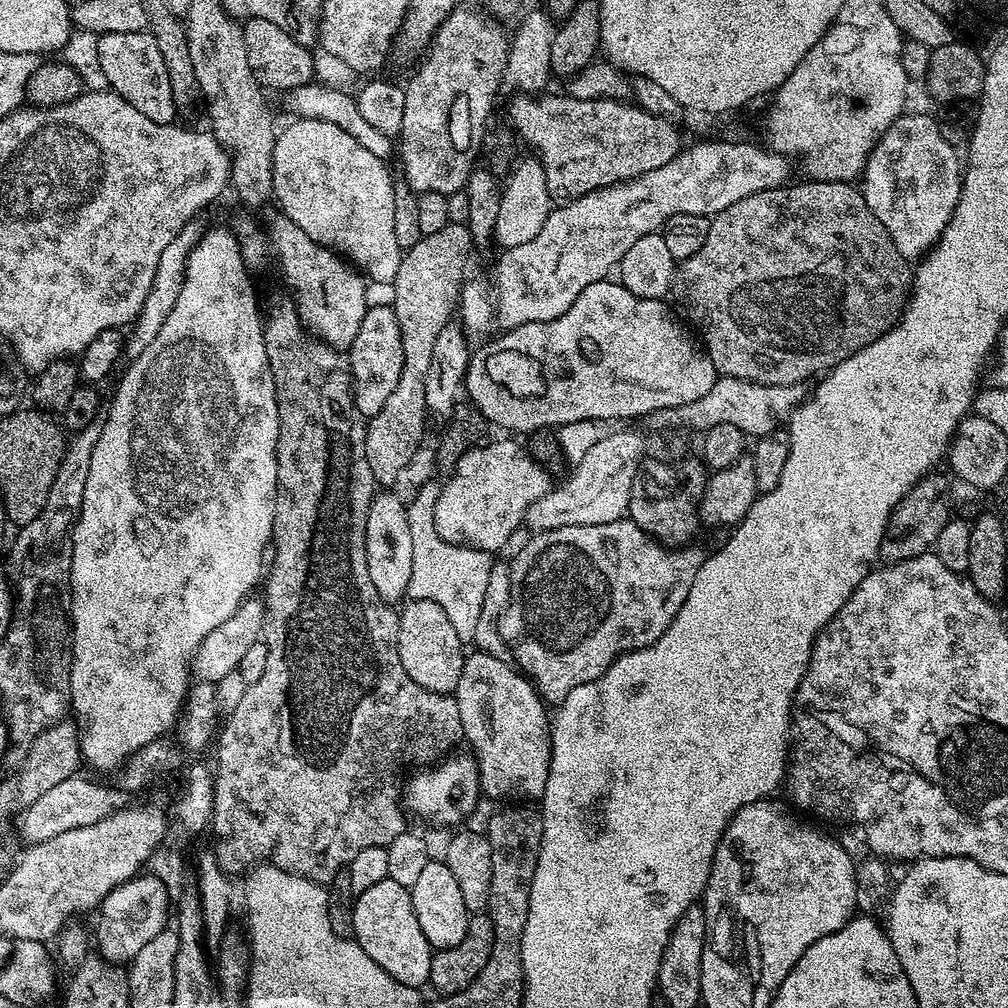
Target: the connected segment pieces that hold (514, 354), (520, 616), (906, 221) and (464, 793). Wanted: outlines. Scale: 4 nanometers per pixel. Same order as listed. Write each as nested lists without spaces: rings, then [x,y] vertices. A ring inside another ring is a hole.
[[[605,278],[590,283],[582,290],[581,294],[578,294],[578,298],[574,300],[570,309],[566,310],[565,314],[559,315],[558,318],[551,319],[550,322],[524,323],[520,327],[511,328],[492,341],[486,353],[478,354],[476,352],[471,355],[465,378],[467,397],[487,423],[494,426],[496,424],[512,432],[536,434],[559,428],[568,423],[586,421],[586,419],[620,418],[628,422],[631,421],[631,418],[646,418],[650,413],[660,409],[680,408],[682,405],[689,405],[690,402],[696,402],[702,398],[714,386],[714,382],[718,379],[718,373],[712,360],[701,347],[696,345],[695,339],[690,334],[688,337],[685,323],[678,316],[677,318],[674,316],[675,311],[671,305],[664,300],[640,299],[626,290],[619,281],[613,280],[612,282],[611,280],[613,279]]]
[[[623,518],[605,525],[562,525],[558,529],[535,533],[520,548],[520,553],[510,560],[512,589],[509,604],[499,617],[499,632],[505,645],[511,652],[511,659],[519,669],[535,685],[536,689],[549,705],[558,706],[574,690],[574,686],[582,686],[586,682],[594,682],[594,678],[602,678],[609,666],[626,652],[636,652],[640,648],[649,648],[672,625],[672,620],[686,602],[690,588],[698,570],[704,565],[705,553],[700,553],[696,546],[669,546],[660,543],[652,536],[643,532],[631,518]]]
[[[911,112],[892,123],[868,156],[862,191],[874,218],[894,238],[898,254],[916,262],[938,243],[956,212],[962,187],[962,156],[956,146],[943,138],[937,121],[920,112]]]
[[[452,754],[447,757],[442,763],[437,766],[429,767],[427,770],[420,770],[415,773],[416,777],[412,781],[407,781],[406,787],[402,792],[402,803],[409,813],[412,812],[420,820],[425,820],[428,826],[451,826],[450,824],[458,824],[460,826],[464,823],[463,820],[471,814],[476,808],[476,803],[482,800],[482,793],[480,787],[480,773],[477,769],[477,760],[474,755],[467,754],[467,756],[456,756]]]

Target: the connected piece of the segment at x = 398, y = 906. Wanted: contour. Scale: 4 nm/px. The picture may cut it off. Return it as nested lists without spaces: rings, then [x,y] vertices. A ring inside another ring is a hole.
[[[387,879],[370,886],[370,890],[359,893],[355,899],[351,935],[356,943],[370,954],[370,958],[374,958],[374,962],[378,962],[378,966],[382,966],[382,970],[386,970],[386,974],[390,974],[390,978],[411,988],[423,989],[430,978],[434,949],[430,942],[426,942],[422,926],[418,926],[411,891]]]

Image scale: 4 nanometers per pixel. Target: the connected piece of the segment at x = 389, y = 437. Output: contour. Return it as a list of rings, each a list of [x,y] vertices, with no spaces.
[[[448,223],[438,234],[421,236],[420,241],[400,257],[398,274],[390,285],[393,296],[390,307],[398,318],[398,330],[402,330],[402,375],[398,386],[394,386],[394,394],[386,398],[382,410],[366,424],[366,458],[377,485],[392,486],[420,448],[424,415],[430,412],[426,402],[426,376],[438,334],[443,327],[451,325],[457,315],[460,294],[466,283],[464,271],[472,251],[474,245],[468,225]]]

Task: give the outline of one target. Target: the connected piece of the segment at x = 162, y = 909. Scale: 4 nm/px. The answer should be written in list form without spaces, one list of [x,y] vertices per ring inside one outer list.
[[[137,874],[131,880],[122,882],[116,889],[110,890],[95,913],[97,916],[94,948],[100,959],[110,964],[127,965],[138,954],[138,950],[146,946],[146,942],[150,942],[158,933],[169,927],[169,885],[155,874],[144,875]]]

